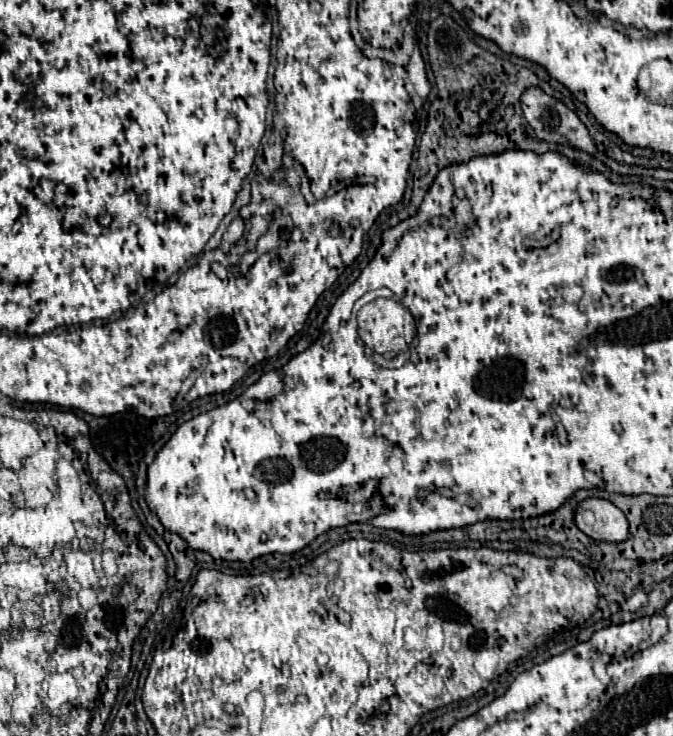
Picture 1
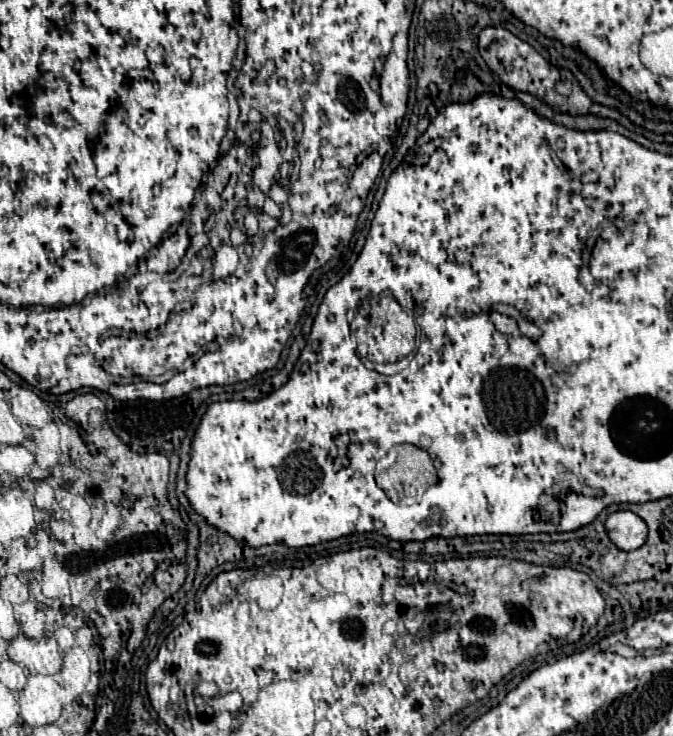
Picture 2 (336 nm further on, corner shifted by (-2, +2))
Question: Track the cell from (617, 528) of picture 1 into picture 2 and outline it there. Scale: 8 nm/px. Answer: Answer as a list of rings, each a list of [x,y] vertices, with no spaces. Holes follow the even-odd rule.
[[[616,511],[606,519],[606,533],[610,541],[622,551],[634,551],[644,545],[648,529],[646,523],[632,511]]]

